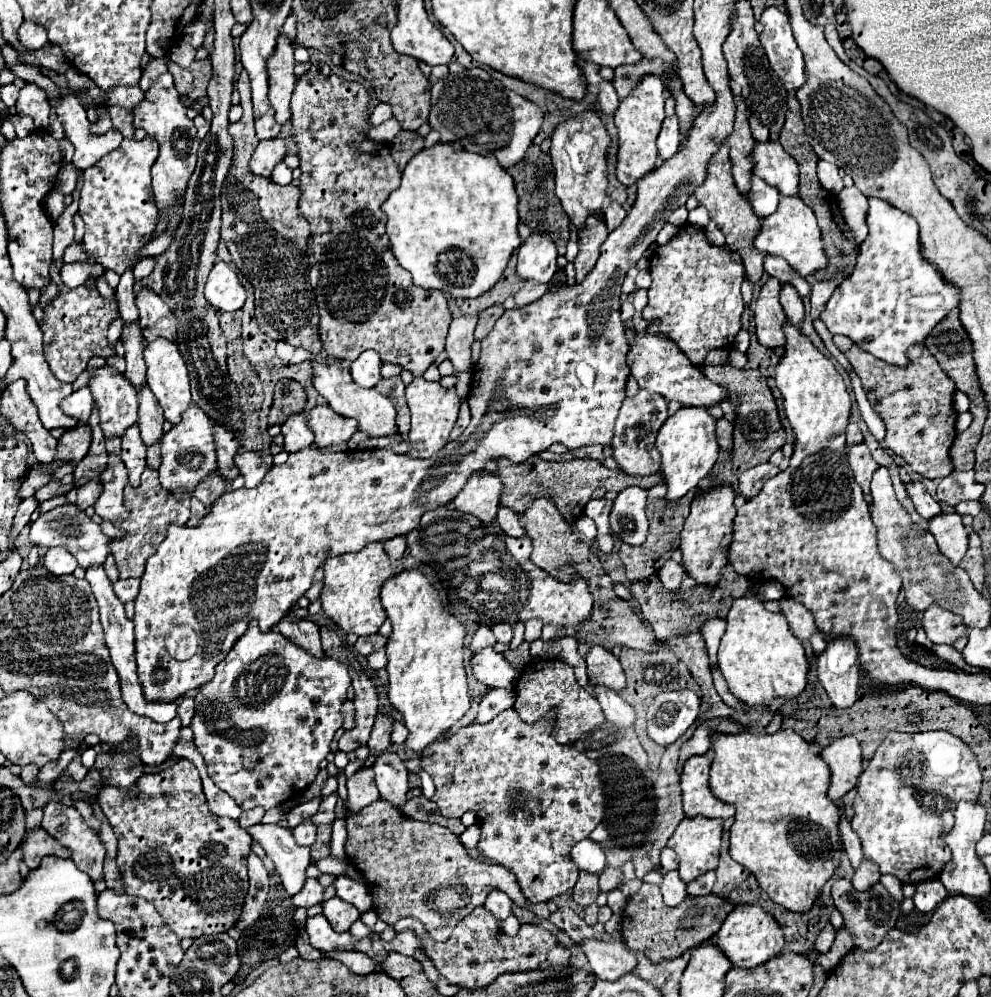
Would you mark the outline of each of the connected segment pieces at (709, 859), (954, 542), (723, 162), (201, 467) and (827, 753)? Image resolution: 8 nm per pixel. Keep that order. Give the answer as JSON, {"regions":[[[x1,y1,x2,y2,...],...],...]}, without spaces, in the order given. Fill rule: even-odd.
{"regions":[[[703,816,685,818,667,840,667,846,679,856,679,876,687,884,713,870,719,860,723,820]],[[957,512,939,514,929,520,929,532,935,536,941,554,947,556,953,566,957,566,963,560,969,544,969,536,965,532,961,516]],[[721,144,717,154,713,154,713,158,709,160,709,174,707,174,705,182,693,192,693,196,697,198,697,202,701,206,705,206,709,210,709,218,719,226,719,230,727,238,727,248,737,250,741,254,747,278,751,282,759,280,763,276,763,258,765,258,765,254,761,254,753,246,753,238,757,236,761,224,759,224,759,218,753,214,747,198,737,190,737,186,733,182,731,160,729,160,729,146,727,144]],[[189,406,189,410,185,410,183,414,183,420,161,438,161,466,159,466,161,486,173,492,177,498,181,498,185,490,193,492,193,488,215,470,217,460,215,460,211,420,203,410,197,410,197,406]],[[853,736,839,738,825,746,819,756,831,766,831,784,827,796,831,800,843,798,857,784,857,778,863,772,863,754,859,742]]]}

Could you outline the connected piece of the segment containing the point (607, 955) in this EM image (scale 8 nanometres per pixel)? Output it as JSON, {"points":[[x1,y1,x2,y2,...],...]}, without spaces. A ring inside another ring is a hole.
{"points":[[623,940,583,942,579,946,589,958,591,970,601,980,617,980,633,970,635,954,627,950]]}

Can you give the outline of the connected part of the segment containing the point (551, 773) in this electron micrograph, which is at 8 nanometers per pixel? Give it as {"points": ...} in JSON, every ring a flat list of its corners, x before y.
{"points":[[509,708,483,726,473,722,457,734,439,738,421,754,421,766,435,782,435,796,431,800,439,806,441,814,461,818,467,810,473,810,483,830,479,850,485,858,515,874,529,902,547,902,575,886,579,870,571,862,569,852,573,844,587,838,601,822,605,808,597,762,575,750,575,746,555,742,553,714,557,714,557,710,549,710,537,724,527,724]]}

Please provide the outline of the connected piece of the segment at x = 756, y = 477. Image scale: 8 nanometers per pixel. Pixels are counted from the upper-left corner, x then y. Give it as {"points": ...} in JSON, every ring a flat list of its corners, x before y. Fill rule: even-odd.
{"points":[[765,462,761,466,755,466,753,470,745,470,741,476,739,476,739,490,745,498,751,498,755,496,761,488,763,488,763,482,773,478,775,474,779,474,779,466,771,464,771,462]]}

